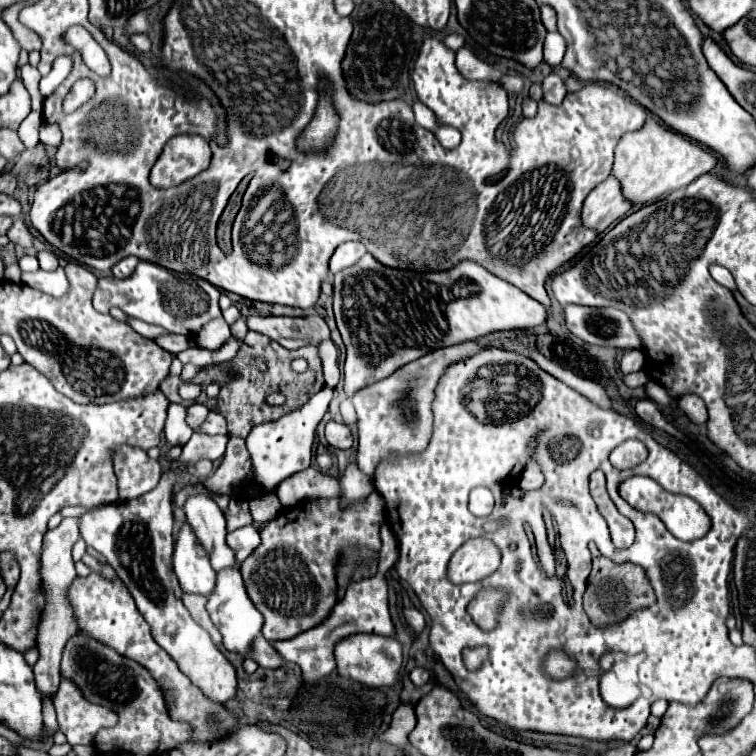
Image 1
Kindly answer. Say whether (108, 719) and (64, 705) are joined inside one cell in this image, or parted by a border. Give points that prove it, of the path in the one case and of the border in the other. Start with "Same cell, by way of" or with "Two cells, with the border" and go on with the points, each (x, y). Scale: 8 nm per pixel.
Same cell, by way of (70, 704), (64, 700)

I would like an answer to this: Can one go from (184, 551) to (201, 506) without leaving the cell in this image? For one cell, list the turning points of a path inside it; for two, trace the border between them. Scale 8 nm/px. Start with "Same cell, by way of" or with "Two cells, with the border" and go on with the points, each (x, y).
Two cells, with the border (186, 522), (191, 526), (198, 542), (209, 554), (211, 567), (217, 573)

